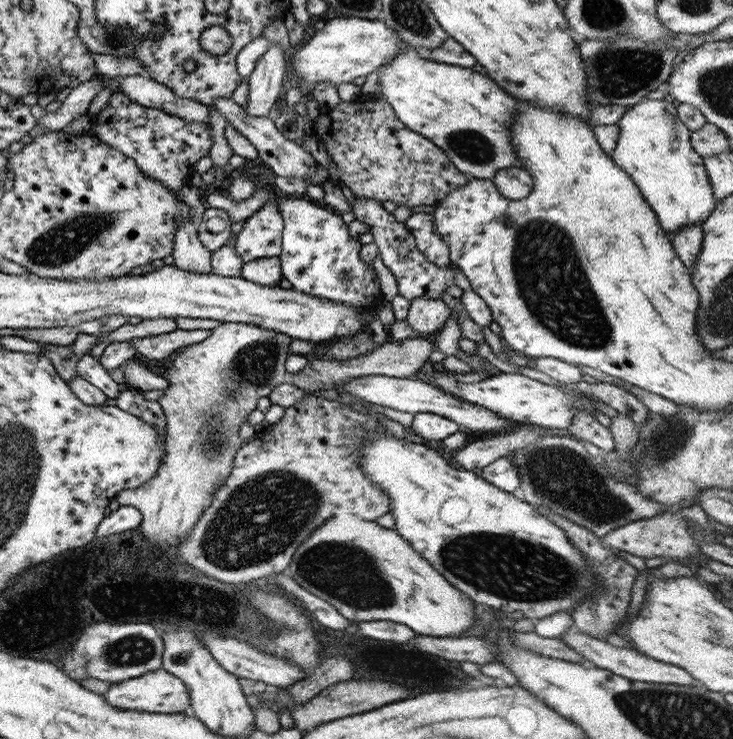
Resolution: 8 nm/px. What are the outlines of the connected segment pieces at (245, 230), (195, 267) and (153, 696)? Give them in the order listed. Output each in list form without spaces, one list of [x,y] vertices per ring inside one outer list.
[[[269,199],[259,210],[246,218],[233,242],[233,248],[242,262],[271,258],[281,252],[283,218],[275,199]]]
[[[191,220],[179,222],[172,239],[171,255],[175,268],[181,268],[185,272],[197,272],[197,274],[210,273],[210,252],[197,238],[197,230]]]
[[[163,669],[146,672],[132,679],[113,683],[107,688],[107,692],[104,692],[103,699],[105,699],[105,703],[115,708],[137,712],[184,714],[191,712],[189,693],[187,693],[185,683],[179,677],[175,677]]]

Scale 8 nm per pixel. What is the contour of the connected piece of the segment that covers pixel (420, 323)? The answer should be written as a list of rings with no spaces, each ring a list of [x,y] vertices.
[[[415,297],[410,300],[406,321],[416,336],[431,337],[443,328],[450,308],[441,299]]]

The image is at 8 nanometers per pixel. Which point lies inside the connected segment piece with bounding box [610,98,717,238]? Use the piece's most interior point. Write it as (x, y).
(653, 148)

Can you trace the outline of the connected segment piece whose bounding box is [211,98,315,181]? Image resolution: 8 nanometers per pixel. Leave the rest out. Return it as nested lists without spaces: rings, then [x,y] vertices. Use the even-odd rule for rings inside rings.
[[[219,98],[212,104],[211,108],[221,112],[225,117],[226,124],[230,123],[233,128],[242,134],[254,146],[257,151],[257,156],[262,160],[262,164],[277,176],[277,177],[295,177],[299,181],[303,181],[303,177],[307,177],[309,173],[313,173],[313,157],[309,152],[306,152],[295,141],[287,140],[276,128],[274,121],[269,117],[257,118],[257,116],[247,116],[244,114],[241,106],[235,104],[231,98]]]

